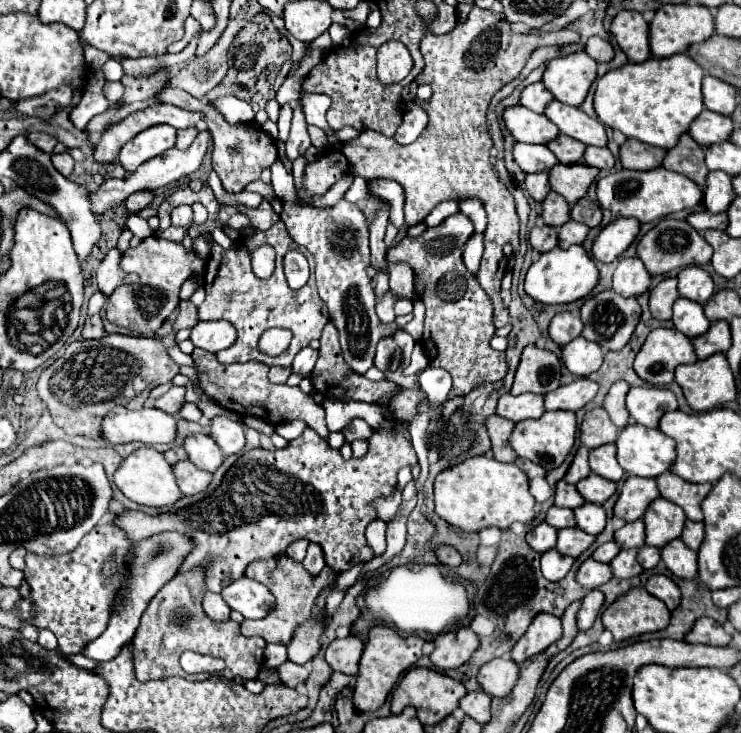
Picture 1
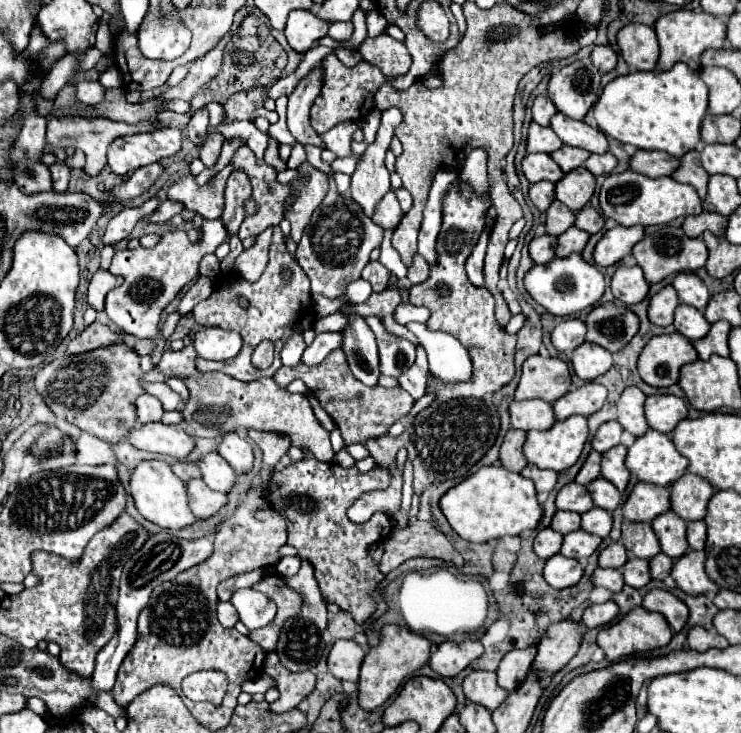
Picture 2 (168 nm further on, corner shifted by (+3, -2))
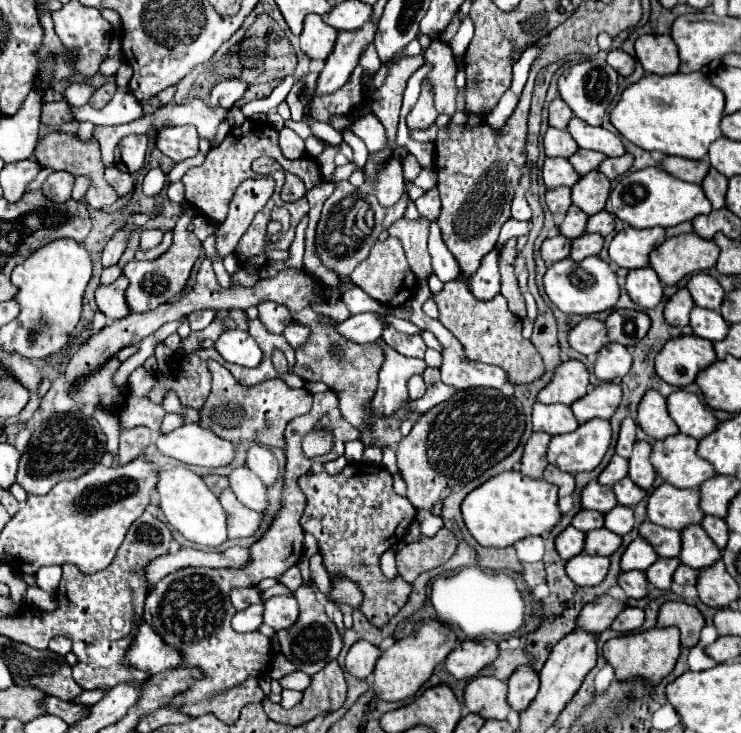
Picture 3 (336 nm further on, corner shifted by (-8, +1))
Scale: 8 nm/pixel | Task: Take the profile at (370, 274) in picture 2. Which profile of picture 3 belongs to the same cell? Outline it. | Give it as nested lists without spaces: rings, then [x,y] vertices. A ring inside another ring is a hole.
[[[388,237],[386,241],[376,241],[368,259],[358,263],[356,269],[352,271],[350,281],[354,285],[358,285],[364,293],[368,293],[372,299],[376,299],[388,307],[404,305],[412,297],[416,283],[418,283],[416,275],[412,275],[412,269],[408,267],[406,255],[402,251],[402,243],[396,237]]]

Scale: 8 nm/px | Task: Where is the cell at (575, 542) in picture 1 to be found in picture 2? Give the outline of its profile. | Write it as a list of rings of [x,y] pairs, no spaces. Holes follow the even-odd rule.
[[[577,530],[577,532],[569,532],[563,536],[563,544],[561,544],[561,554],[567,558],[589,558],[597,546],[601,544],[599,536],[593,536],[585,530]]]

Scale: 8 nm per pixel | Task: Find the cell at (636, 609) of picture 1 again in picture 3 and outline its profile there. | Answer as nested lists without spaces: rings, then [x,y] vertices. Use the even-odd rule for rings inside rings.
[[[668,627],[668,629],[648,629],[644,633],[638,635],[626,635],[626,637],[614,637],[610,641],[606,641],[604,649],[602,649],[604,659],[614,667],[616,679],[618,681],[628,681],[634,677],[642,677],[646,683],[646,689],[652,691],[666,675],[672,673],[678,655],[680,655],[680,631],[676,631],[676,627]]]

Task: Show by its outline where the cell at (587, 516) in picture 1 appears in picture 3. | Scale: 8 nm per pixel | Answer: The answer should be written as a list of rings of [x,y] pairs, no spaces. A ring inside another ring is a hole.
[[[616,505],[612,511],[606,513],[606,521],[604,527],[608,527],[610,531],[618,533],[618,535],[626,535],[634,529],[634,513],[630,507],[624,505]]]

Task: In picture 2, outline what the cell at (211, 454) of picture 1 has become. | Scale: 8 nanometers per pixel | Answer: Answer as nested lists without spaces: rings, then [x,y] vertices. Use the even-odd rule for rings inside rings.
[[[217,452],[205,454],[201,460],[197,460],[197,466],[201,470],[203,482],[209,488],[213,488],[217,492],[229,492],[229,488],[233,486],[233,480],[235,480],[235,472]]]

